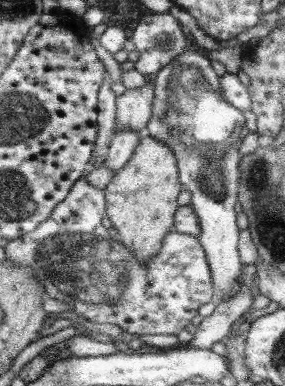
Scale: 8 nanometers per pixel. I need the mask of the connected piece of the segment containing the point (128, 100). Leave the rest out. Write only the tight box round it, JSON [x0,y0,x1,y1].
[116,79,153,133]

